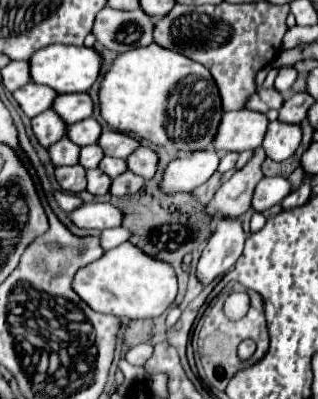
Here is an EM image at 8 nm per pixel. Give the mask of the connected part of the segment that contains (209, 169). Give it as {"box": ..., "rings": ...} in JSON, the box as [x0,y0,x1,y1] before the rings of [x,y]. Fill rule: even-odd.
{"box":[159,149,219,195],"rings":[[[213,149],[195,151],[189,157],[175,159],[167,163],[159,189],[167,195],[193,193],[201,183],[205,183],[219,165],[219,155]]]}

